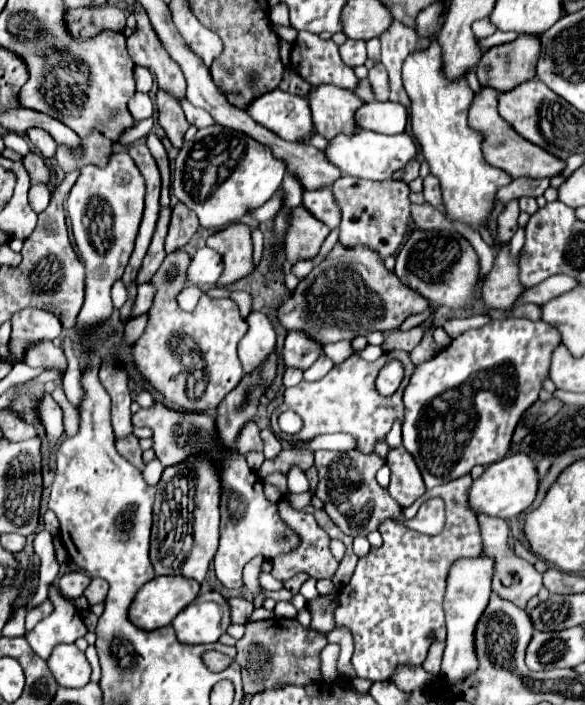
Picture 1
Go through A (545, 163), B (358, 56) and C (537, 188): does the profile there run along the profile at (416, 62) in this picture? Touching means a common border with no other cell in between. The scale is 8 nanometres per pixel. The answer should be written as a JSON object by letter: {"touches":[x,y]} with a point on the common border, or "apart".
{"A":{"touches":[481,142]},"B":"apart","C":{"touches":[503,188]}}

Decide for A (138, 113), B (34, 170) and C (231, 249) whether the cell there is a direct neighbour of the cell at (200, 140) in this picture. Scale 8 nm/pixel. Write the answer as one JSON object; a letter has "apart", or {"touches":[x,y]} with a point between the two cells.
{"A":"apart","B":"apart","C":{"touches":[228,224]}}

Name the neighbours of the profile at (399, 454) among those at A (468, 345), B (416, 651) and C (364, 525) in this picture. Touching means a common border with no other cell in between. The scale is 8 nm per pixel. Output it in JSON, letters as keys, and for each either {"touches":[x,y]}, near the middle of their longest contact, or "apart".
{"A":{"touches":[416,465]},"B":{"touches":[415,501]},"C":{"touches":[394,499]}}

